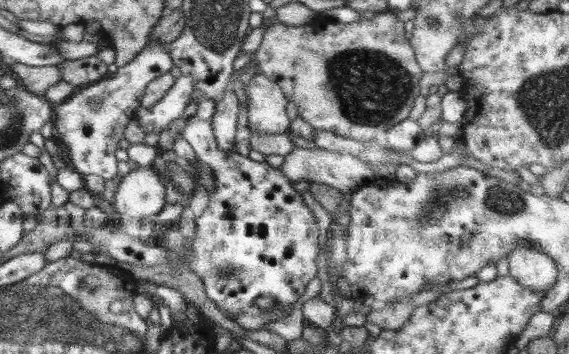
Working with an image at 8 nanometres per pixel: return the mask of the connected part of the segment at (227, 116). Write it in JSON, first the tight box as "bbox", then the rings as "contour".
{"bbox":[212,88,239,152],"contour":[[[227,88],[221,100],[215,105],[212,130],[219,150],[230,152],[235,144],[239,100],[233,88]]]}

